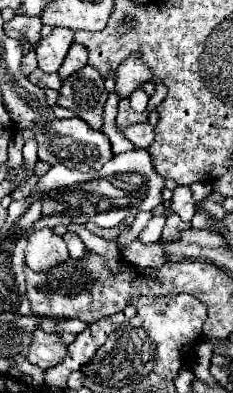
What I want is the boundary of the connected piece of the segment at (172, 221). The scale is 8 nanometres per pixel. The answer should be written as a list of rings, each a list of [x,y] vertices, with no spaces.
[[[169,215],[167,217],[167,223],[163,227],[163,233],[161,233],[161,239],[163,241],[175,241],[175,237],[179,237],[179,233],[191,229],[191,223],[185,223],[181,221],[179,215]]]

